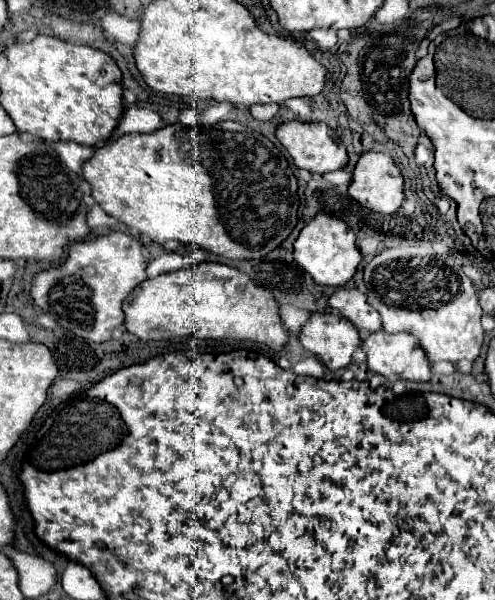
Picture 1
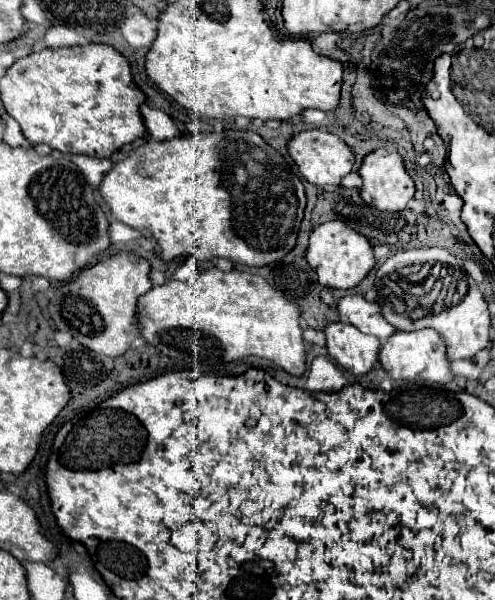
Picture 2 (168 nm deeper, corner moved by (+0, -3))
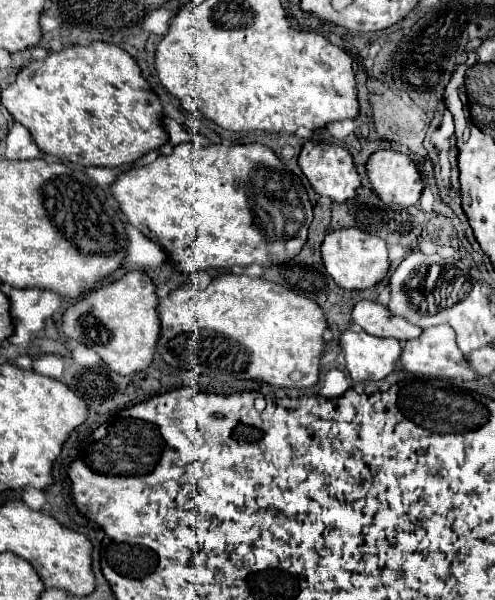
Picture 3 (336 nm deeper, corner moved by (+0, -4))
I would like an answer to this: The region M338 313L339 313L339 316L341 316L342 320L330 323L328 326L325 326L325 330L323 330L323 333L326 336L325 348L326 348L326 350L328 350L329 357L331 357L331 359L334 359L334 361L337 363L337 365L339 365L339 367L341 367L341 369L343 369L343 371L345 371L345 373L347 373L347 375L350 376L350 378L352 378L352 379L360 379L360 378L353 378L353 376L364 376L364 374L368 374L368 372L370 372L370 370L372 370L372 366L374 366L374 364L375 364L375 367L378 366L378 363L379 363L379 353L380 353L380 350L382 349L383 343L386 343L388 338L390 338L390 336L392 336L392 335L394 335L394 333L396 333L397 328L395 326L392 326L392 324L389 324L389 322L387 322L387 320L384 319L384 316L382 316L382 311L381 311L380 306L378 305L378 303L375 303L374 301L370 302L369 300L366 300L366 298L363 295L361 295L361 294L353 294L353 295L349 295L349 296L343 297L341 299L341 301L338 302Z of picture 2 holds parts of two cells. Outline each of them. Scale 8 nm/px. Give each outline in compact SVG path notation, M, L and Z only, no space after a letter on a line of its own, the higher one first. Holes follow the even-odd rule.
M361 294L345 296L338 302L338 313L343 321L349 322L355 329L367 336L374 336L386 343L397 328L389 324L378 303L370 302Z
M336 321L330 323L328 326L325 326L325 330L323 330L324 335L326 336L326 344L325 348L328 350L328 355L347 373L348 376L352 379L360 379L353 378L353 376L364 376L364 374L368 374L370 370L372 370L372 366L378 366L379 363L379 353L382 349L383 343L381 340L374 336L367 336L367 334L363 334L360 330L355 329L354 326L351 326L347 321Z

